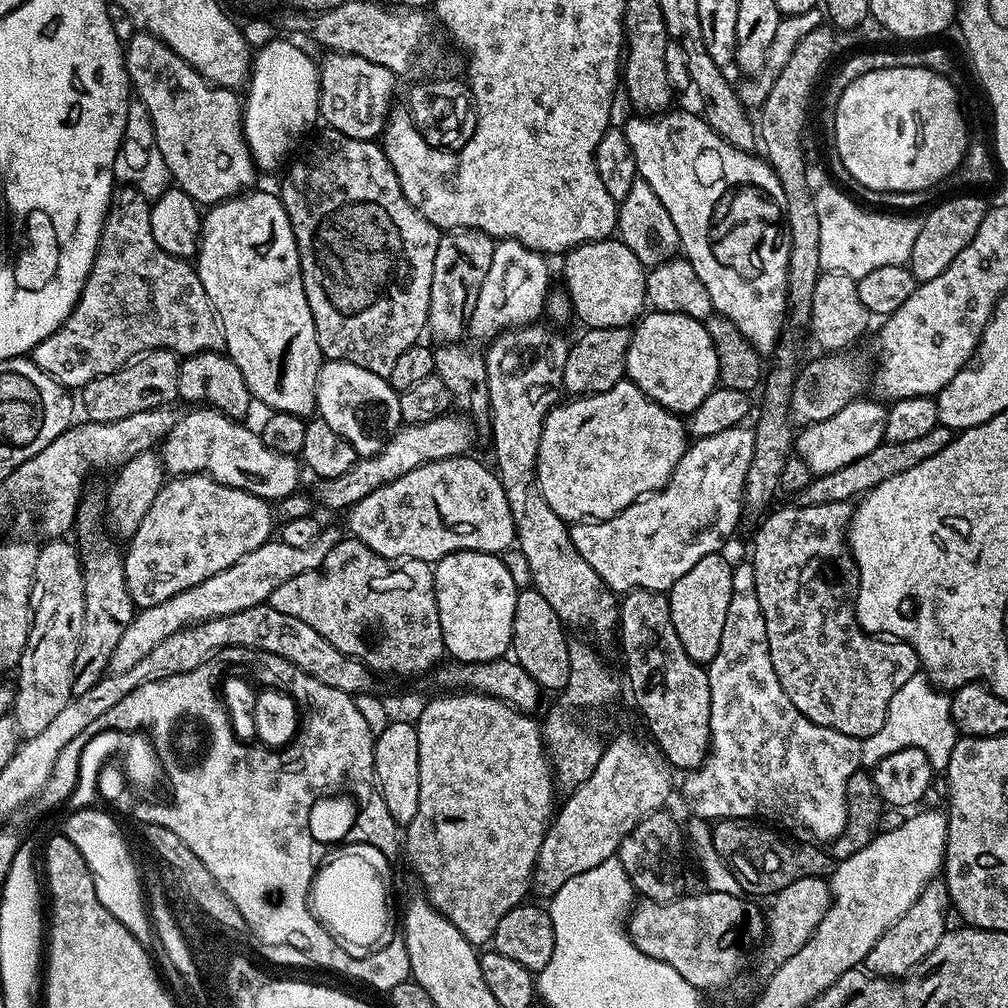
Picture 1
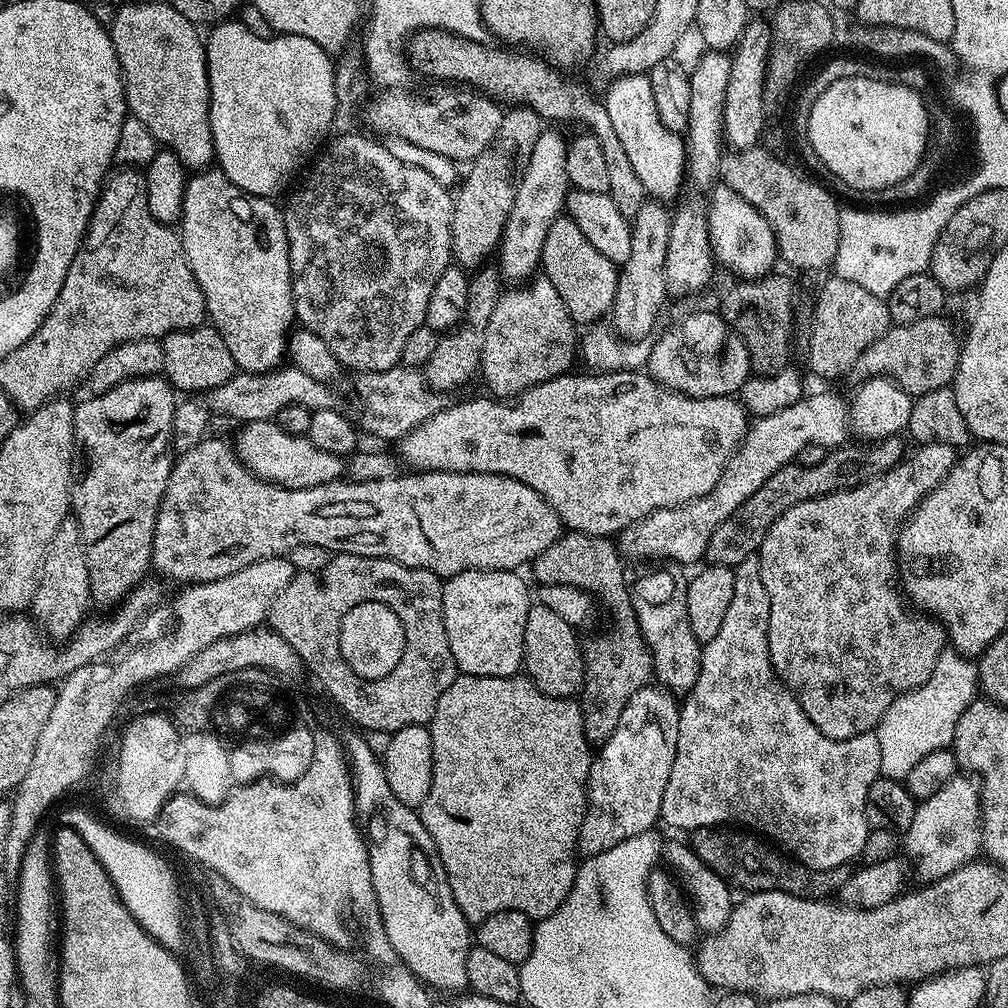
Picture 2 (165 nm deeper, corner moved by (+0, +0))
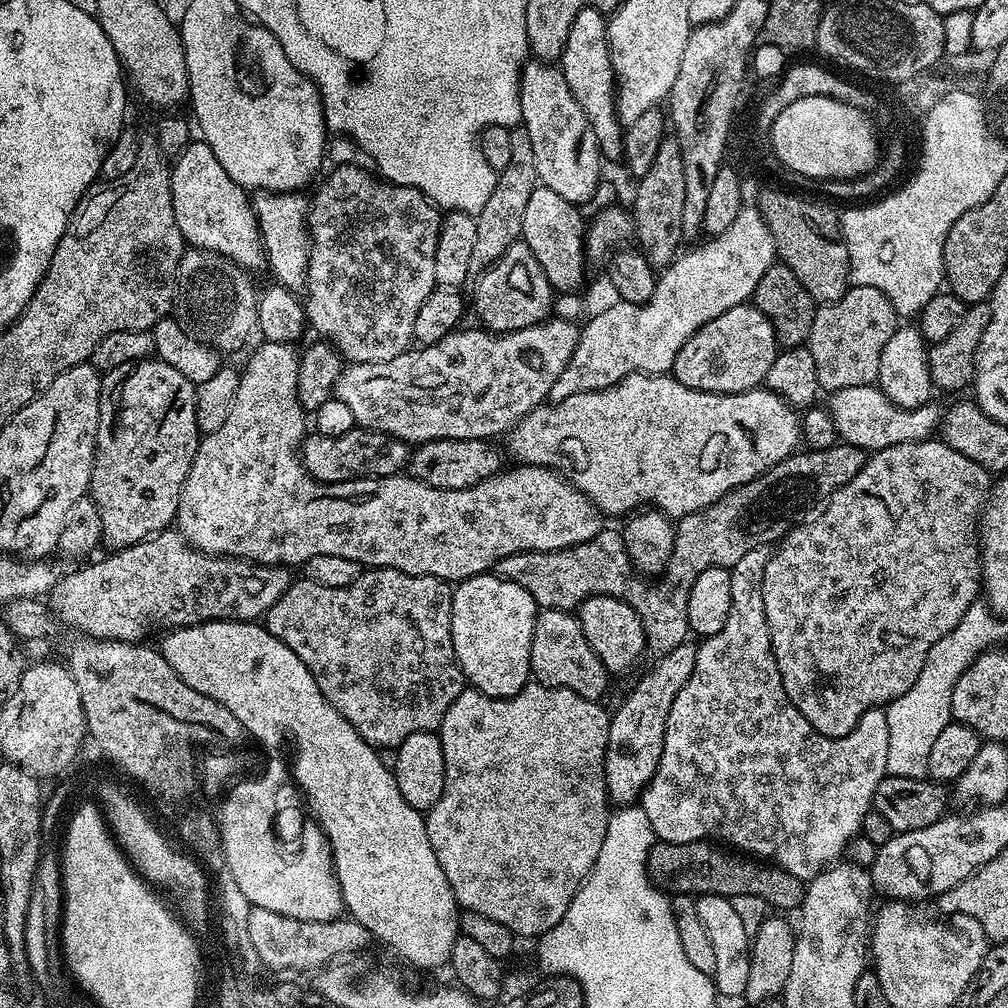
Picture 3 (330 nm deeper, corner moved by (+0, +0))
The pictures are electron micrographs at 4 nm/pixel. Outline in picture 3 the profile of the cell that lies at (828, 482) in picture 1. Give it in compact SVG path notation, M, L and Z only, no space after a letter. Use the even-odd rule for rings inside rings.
M837 442L826 450L797 450L740 488L730 490L710 507L698 510L689 516L679 517L676 524L674 550L670 554L668 565L664 568L662 575L651 582L643 575L638 574L632 567L623 535L619 531L608 532L608 530L601 530L598 534L594 534L594 538L569 548L559 548L549 552L510 554L510 558L499 560L494 572L504 580L522 586L522 590L526 590L526 594L530 594L530 598L534 598L534 602L541 609L576 610L584 600L594 595L610 595L620 599L628 606L633 607L638 618L641 619L642 626L645 628L647 651L652 652L653 657L664 656L670 650L674 650L674 646L683 644L689 639L690 629L686 618L686 602L690 594L690 586L694 586L694 578L698 578L698 574L702 574L702 570L731 569L732 565L738 562L738 558L742 558L742 554L746 554L749 550L754 550L763 544L772 546L783 540L790 529L795 528L805 519L804 511L807 508L815 509L817 506L823 505L838 489L846 486L846 482L850 482L850 478L854 478L854 474L858 474L862 470L865 459L865 449L847 442Z

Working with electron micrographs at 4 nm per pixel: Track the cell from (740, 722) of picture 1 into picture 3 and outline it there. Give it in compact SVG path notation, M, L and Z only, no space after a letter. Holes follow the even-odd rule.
M763 544L754 550L749 550L738 558L738 562L730 569L730 618L726 618L726 626L718 630L718 634L703 637L696 649L694 674L678 690L678 698L674 698L674 706L670 706L670 718L666 718L666 734L662 742L661 758L654 778L644 788L640 797L639 807L646 810L646 818L650 818L650 826L654 830L657 841L665 844L681 844L695 840L727 842L733 849L744 854L777 864L784 868L794 878L805 882L819 875L821 871L835 865L841 859L844 847L855 838L864 824L864 815L873 811L872 799L874 790L878 790L878 782L888 775L886 754L890 750L890 722L887 711L883 707L871 708L862 714L862 718L845 736L823 736L802 718L802 714L790 702L786 690L782 686L782 678L778 674L776 659L772 653L770 642L770 626L766 622L766 610L762 606L762 574L766 570L766 562L770 562L772 548Z

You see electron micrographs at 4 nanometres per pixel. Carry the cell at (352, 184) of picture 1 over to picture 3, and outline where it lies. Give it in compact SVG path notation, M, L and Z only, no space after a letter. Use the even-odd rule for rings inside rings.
M342 165L340 167L333 167L333 171L325 178L320 184L320 189L316 193L311 193L310 203L308 205L308 235L310 237L310 243L308 245L308 274L306 277L306 293L308 297L303 297L302 303L304 308L304 314L307 323L310 328L317 332L317 337L323 338L327 343L331 344L337 352L340 353L341 357L345 361L353 364L365 364L366 362L390 362L390 358L398 358L398 354L409 351L413 347L414 341L412 335L414 334L414 318L418 318L418 310L422 306L422 302L426 302L426 298L431 294L432 289L437 287L436 275L434 274L434 250L436 249L436 243L438 242L438 234L440 233L440 221L442 219L441 213L438 211L435 204L428 200L425 196L421 196L419 192L411 188L399 188L397 184L390 184L383 178L377 178L371 171L357 168L354 165Z

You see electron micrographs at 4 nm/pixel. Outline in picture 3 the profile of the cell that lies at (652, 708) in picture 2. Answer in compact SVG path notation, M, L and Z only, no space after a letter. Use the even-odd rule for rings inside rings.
M685 642L674 646L674 650L664 656L655 657L656 665L633 686L632 693L621 702L620 709L611 713L604 769L606 790L613 805L635 805L643 796L650 778L654 778L666 734L666 718L670 718L670 706L674 706L674 698L678 698L678 690L682 690L690 674L694 674L696 649L695 643Z

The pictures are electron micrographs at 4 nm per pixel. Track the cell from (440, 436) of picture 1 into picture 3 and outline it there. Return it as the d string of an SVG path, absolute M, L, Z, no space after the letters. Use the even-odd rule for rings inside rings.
M635 372L626 378L622 378L614 386L594 390L593 392L579 392L570 394L570 398L555 402L545 402L540 407L530 410L521 420L507 433L508 452L513 456L513 461L521 465L533 464L539 468L551 468L560 473L569 484L573 484L578 491L586 494L590 502L605 517L627 517L637 511L641 506L651 506L664 513L669 518L689 516L698 510L708 508L718 498L722 498L730 490L740 488L746 482L750 482L756 476L760 476L766 470L770 470L778 462L792 455L801 447L800 416L797 409L787 404L778 394L768 391L767 387L752 388L748 392L703 392L702 390L690 390L690 386L682 386L675 376L671 374L649 374Z

